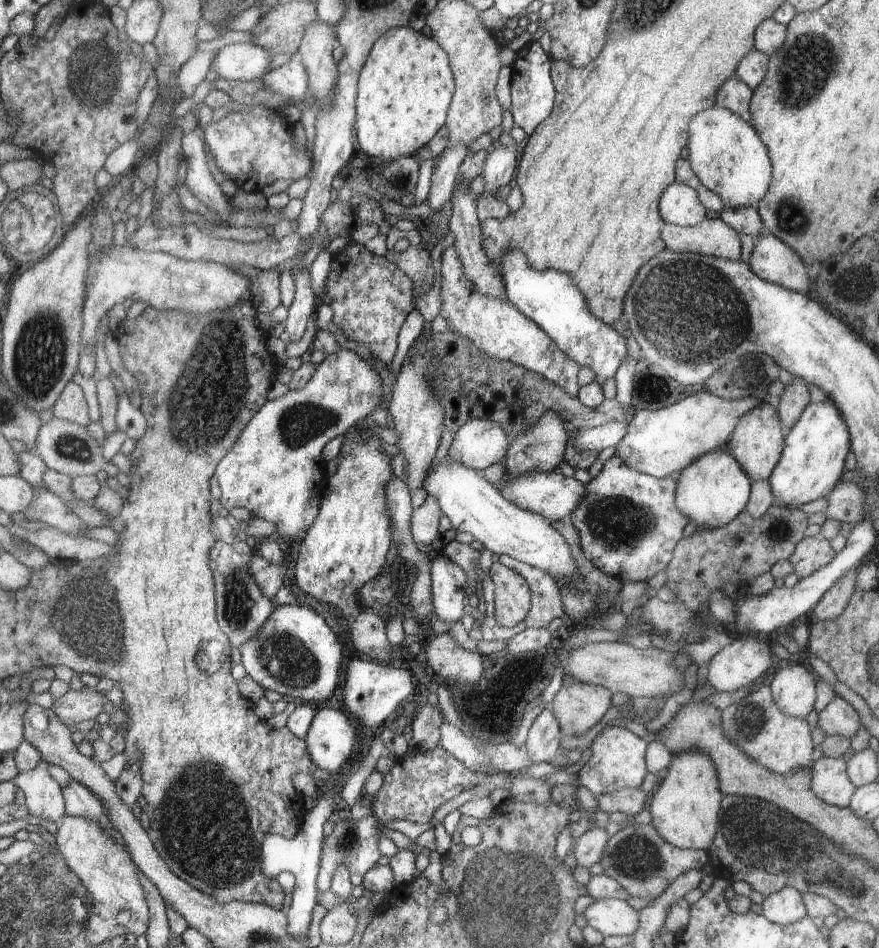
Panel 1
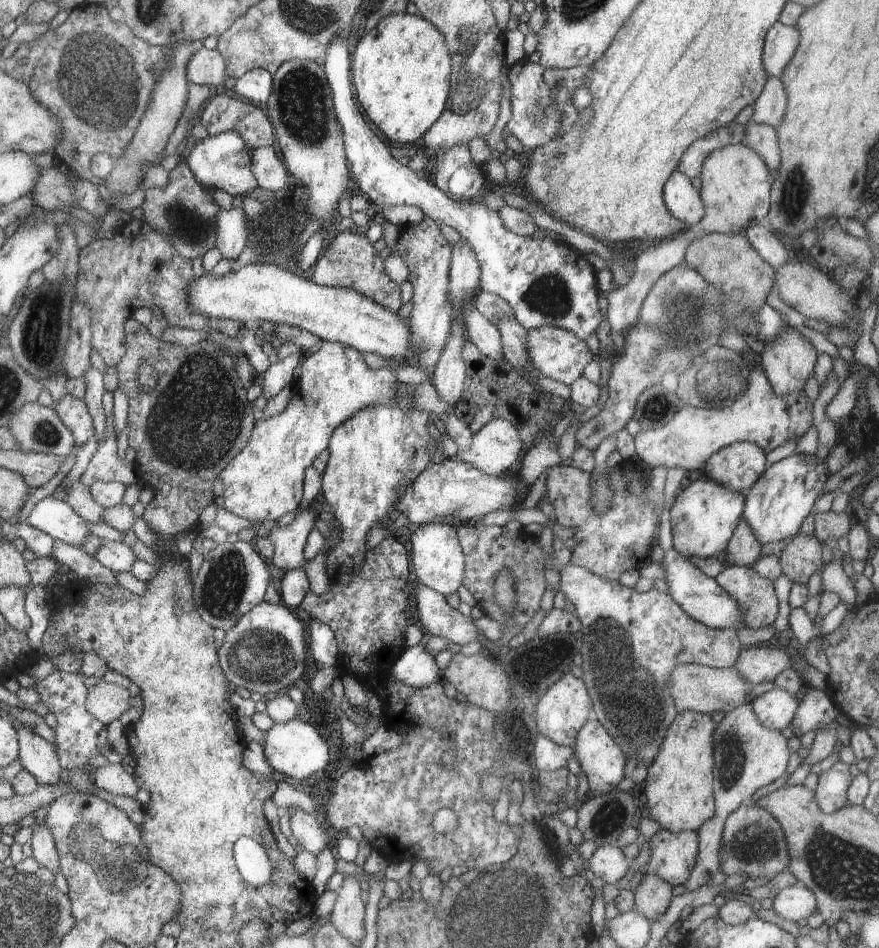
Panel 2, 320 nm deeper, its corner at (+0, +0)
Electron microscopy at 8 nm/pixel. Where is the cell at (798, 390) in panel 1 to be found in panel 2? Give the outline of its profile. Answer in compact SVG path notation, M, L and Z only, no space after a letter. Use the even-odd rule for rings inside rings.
M786 327L771 343L764 345L759 357L759 365L768 377L771 387L779 395L789 395L804 391L804 385L814 375L818 352L806 337L794 327Z

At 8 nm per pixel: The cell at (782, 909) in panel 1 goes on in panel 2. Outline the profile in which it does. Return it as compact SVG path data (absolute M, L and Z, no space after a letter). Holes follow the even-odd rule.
M800 882L782 889L774 898L772 909L786 920L798 922L817 911L814 893Z

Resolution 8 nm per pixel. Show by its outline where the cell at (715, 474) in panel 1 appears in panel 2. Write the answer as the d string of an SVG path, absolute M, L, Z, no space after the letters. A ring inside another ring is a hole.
M701 475L695 481L685 482L683 489L678 491L676 500L670 509L673 548L687 559L694 557L718 558L719 554L727 547L730 538L732 538L736 525L743 518L744 503L745 494L724 488L704 475Z

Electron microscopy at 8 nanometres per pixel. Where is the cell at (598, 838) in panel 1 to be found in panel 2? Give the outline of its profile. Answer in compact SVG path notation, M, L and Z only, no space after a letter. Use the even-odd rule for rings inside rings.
M606 845L598 847L591 858L587 860L585 866L592 870L605 884L616 885L621 878L626 876L630 861L618 846Z

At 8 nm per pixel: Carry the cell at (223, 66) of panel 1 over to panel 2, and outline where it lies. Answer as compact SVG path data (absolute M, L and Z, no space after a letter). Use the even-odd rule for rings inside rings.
M202 47L188 64L188 78L198 86L217 86L221 88L225 80L225 57L216 49Z

